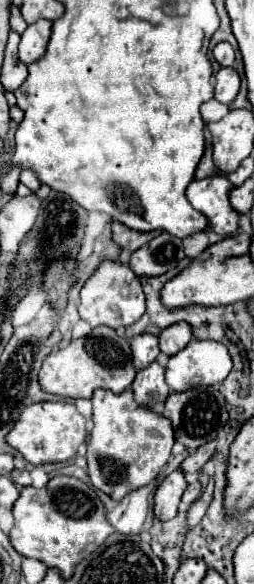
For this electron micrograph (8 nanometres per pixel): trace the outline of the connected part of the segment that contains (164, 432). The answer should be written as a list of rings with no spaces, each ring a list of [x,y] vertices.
[[[109,389],[93,393],[93,431],[87,441],[89,477],[95,489],[119,501],[127,493],[149,485],[165,467],[173,447],[173,427],[167,417],[139,407],[131,389],[115,395]]]

